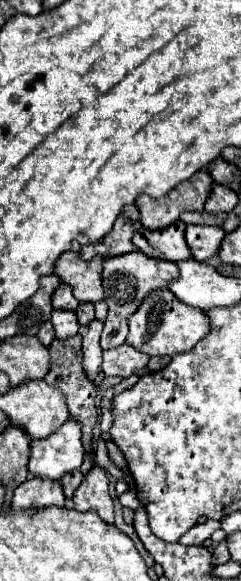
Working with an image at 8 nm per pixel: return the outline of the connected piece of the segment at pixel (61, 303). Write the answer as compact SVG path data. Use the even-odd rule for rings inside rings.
M59 284L59 288L53 292L53 308L55 310L75 310L79 302L73 298L73 292L67 284Z

